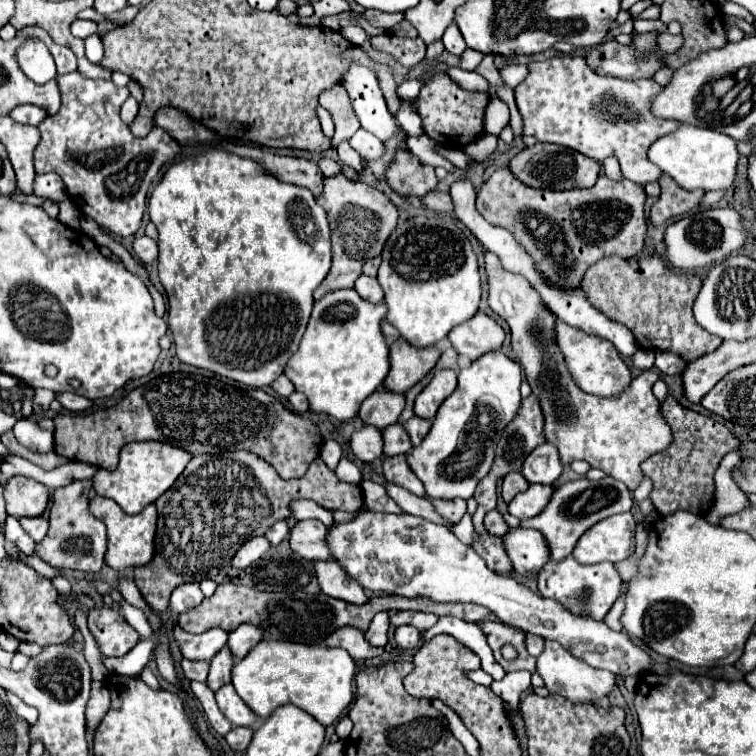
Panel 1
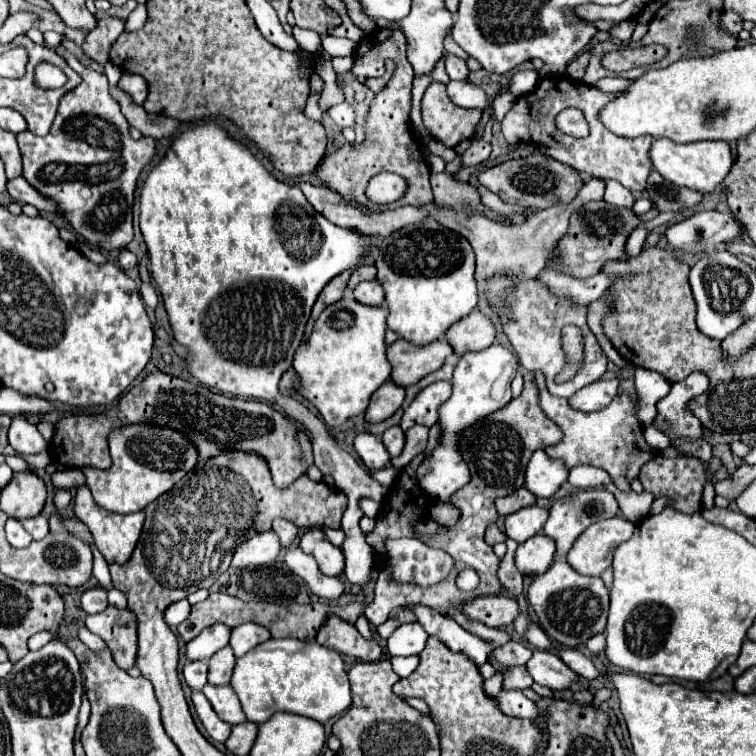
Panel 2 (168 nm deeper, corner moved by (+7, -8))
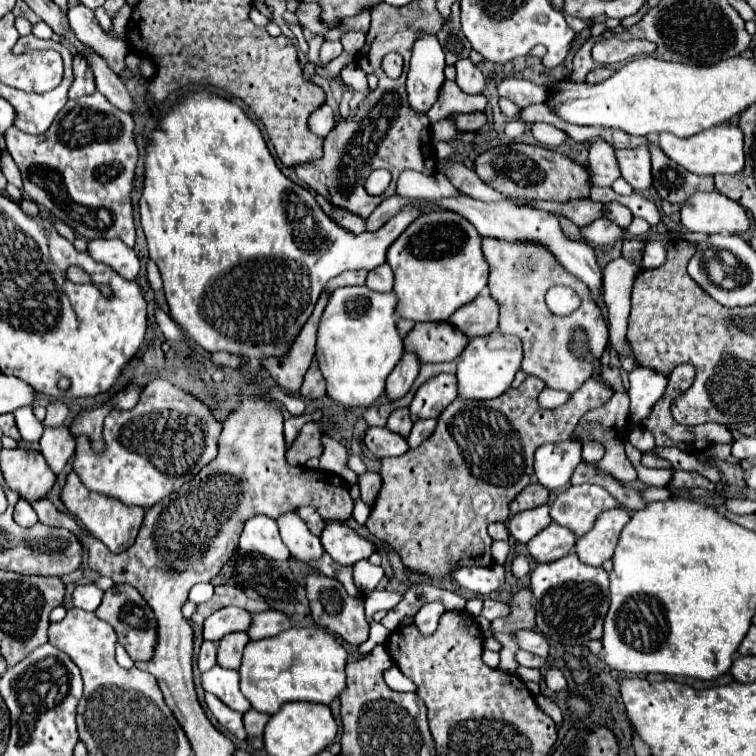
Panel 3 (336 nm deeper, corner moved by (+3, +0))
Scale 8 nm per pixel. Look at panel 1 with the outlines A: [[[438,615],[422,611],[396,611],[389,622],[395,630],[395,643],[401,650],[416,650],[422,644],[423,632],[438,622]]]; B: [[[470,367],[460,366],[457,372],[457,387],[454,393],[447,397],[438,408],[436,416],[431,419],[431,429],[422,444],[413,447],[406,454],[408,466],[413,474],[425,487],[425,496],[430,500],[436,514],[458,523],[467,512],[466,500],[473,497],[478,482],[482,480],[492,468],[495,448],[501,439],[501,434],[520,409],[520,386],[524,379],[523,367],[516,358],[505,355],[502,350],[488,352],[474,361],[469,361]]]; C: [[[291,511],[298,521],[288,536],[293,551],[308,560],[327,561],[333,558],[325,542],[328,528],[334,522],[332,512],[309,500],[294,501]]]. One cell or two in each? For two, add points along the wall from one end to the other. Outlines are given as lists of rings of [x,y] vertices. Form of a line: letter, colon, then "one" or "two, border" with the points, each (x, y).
A: two, border (397, 628), (401, 624), (411, 624), (422, 632)
B: two, border (427, 496), (439, 499), (458, 497), (465, 500)
C: two, border (298, 521), (317, 519), (327, 528)

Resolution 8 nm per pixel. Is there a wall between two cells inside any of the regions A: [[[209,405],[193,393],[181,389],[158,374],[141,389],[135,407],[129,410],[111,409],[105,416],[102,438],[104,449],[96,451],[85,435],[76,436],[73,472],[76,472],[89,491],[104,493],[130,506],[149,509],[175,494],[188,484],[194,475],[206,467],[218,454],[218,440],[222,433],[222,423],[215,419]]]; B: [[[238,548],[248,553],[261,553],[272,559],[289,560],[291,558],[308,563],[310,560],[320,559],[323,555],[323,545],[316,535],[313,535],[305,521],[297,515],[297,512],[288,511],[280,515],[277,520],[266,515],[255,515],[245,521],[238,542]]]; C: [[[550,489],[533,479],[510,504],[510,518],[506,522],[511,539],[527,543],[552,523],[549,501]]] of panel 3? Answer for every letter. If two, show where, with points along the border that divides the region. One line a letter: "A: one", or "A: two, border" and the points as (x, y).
A: one
B: two, border (276, 520), (280, 539), (288, 549), (291, 557)
C: two, border (545, 504), (527, 509), (510, 516)

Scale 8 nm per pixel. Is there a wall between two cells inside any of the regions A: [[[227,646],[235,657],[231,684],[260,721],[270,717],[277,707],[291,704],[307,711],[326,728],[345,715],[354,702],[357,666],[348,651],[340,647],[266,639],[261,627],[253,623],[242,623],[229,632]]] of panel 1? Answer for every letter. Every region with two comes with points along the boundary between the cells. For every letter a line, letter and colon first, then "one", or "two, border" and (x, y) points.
A: two, border (262, 637), (245, 655), (235, 660)

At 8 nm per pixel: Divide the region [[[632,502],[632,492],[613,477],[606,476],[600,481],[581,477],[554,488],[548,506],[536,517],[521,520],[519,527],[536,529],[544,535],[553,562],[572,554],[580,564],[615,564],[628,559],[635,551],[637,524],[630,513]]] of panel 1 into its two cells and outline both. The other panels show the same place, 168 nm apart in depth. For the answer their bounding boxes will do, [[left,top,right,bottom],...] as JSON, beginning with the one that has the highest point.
[[519,476,632,562],[572,513,635,565]]

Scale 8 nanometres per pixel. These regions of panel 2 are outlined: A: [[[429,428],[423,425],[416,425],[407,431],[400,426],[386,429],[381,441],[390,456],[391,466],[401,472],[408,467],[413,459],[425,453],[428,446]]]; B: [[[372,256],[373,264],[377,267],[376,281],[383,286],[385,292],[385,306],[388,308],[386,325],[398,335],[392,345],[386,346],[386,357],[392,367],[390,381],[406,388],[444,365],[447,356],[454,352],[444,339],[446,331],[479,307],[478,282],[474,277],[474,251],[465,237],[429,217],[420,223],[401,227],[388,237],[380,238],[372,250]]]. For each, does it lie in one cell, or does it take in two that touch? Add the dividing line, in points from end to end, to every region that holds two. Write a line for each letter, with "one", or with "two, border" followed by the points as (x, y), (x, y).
A: two, border (405, 432), (402, 450), (394, 458), (390, 459)
B: two, border (398, 338), (405, 338), (416, 346), (427, 345), (438, 338), (443, 338)

